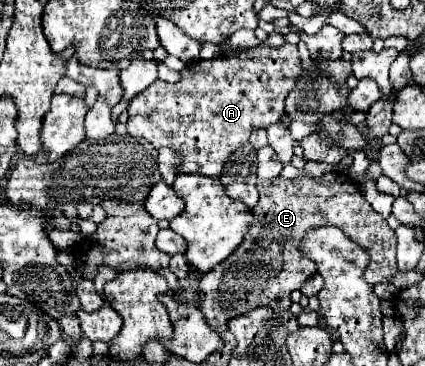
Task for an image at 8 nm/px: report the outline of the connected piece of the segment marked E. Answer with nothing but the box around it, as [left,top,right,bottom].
[199,173,397,333]

